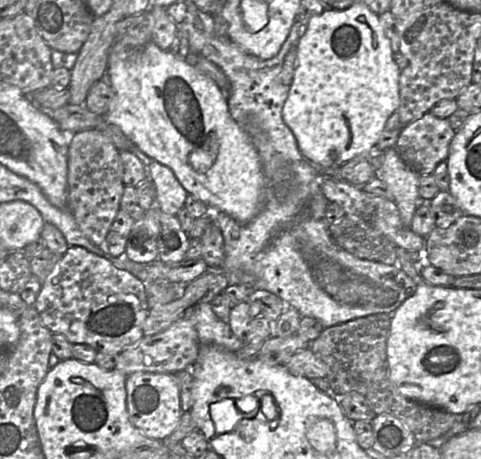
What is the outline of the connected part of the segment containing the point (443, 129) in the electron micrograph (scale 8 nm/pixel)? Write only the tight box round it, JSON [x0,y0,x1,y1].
[396,112,456,175]

